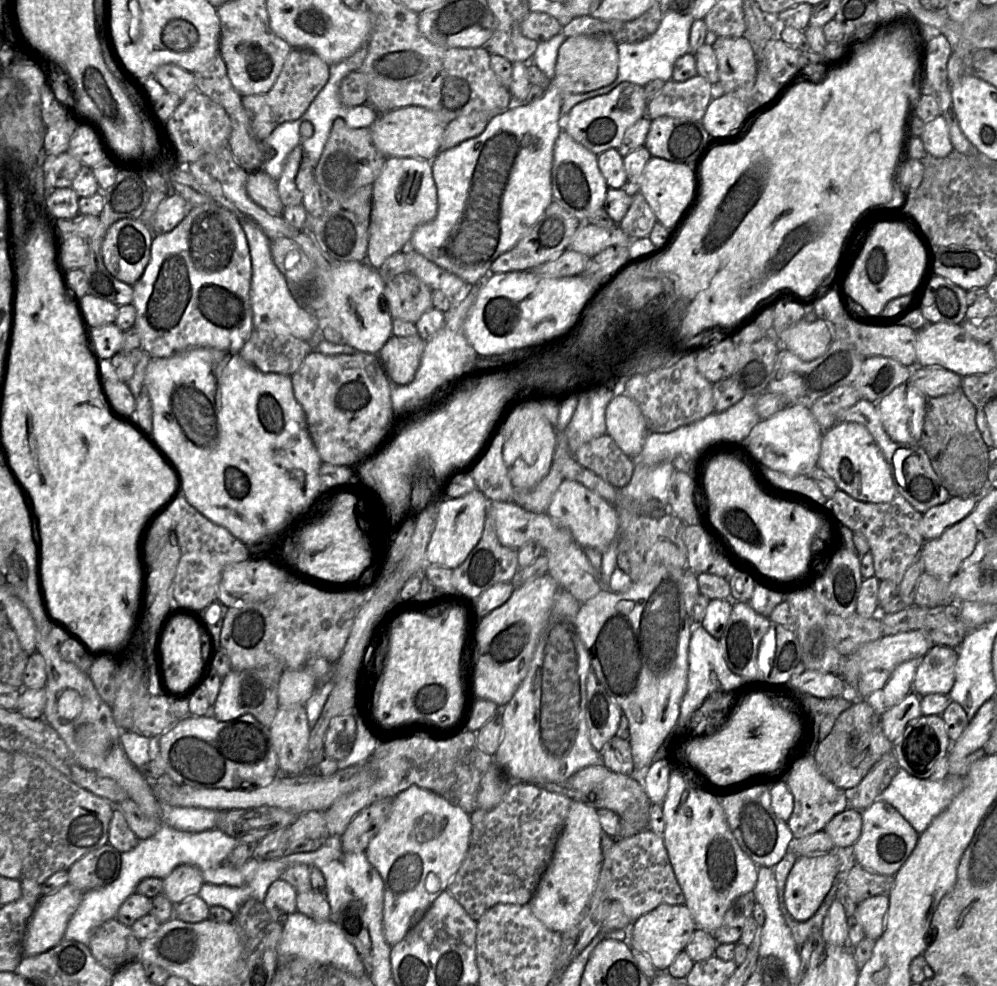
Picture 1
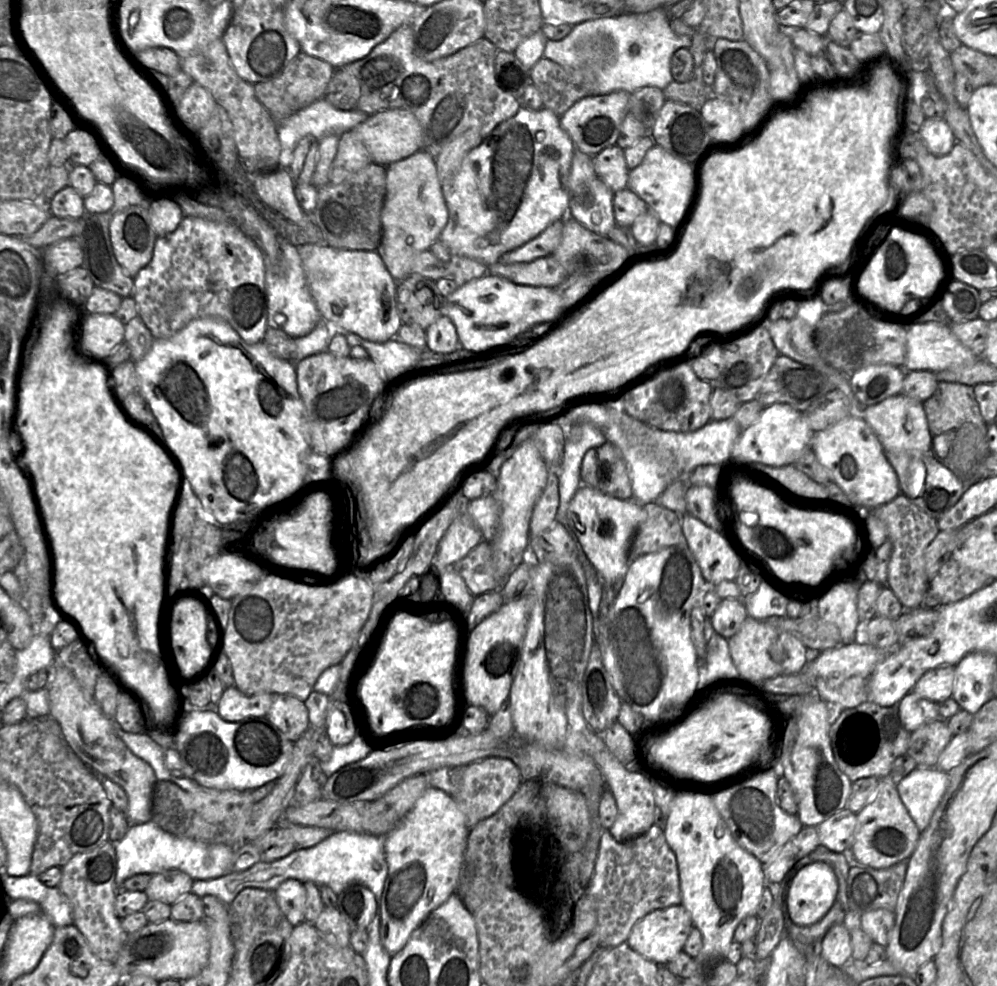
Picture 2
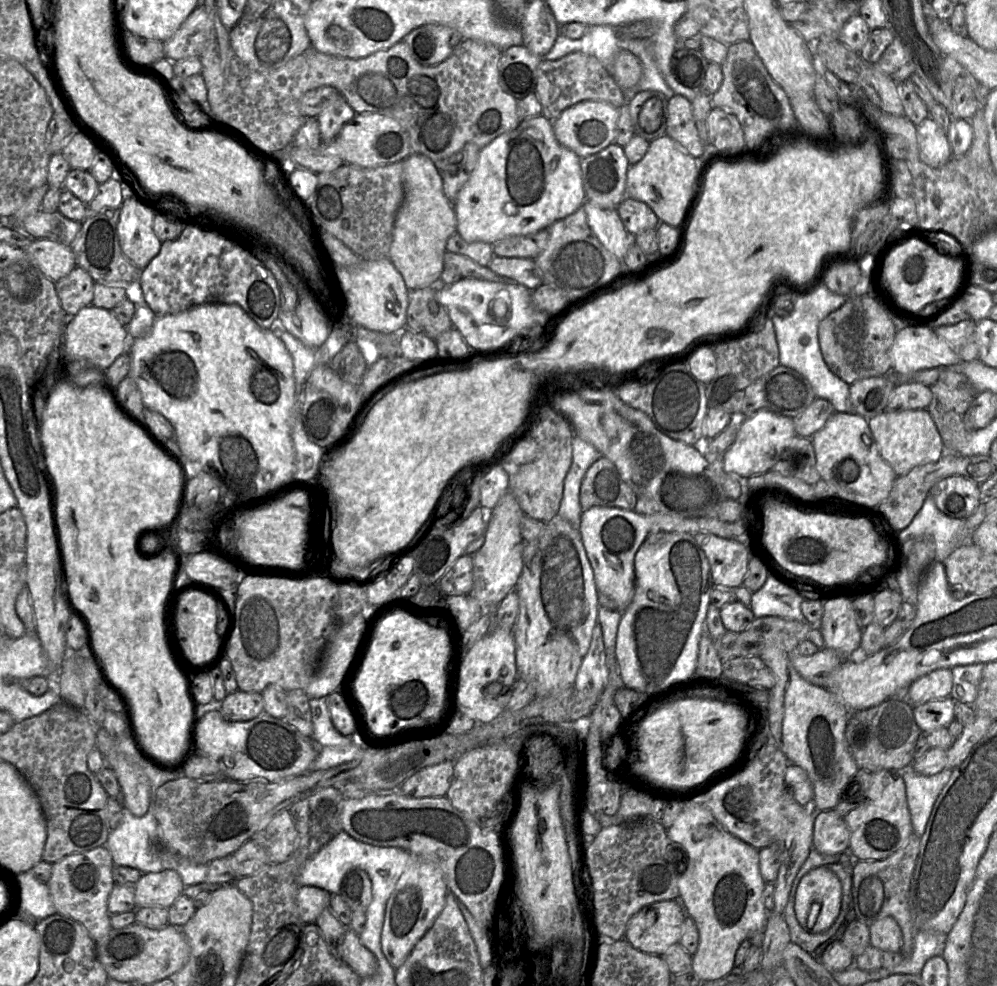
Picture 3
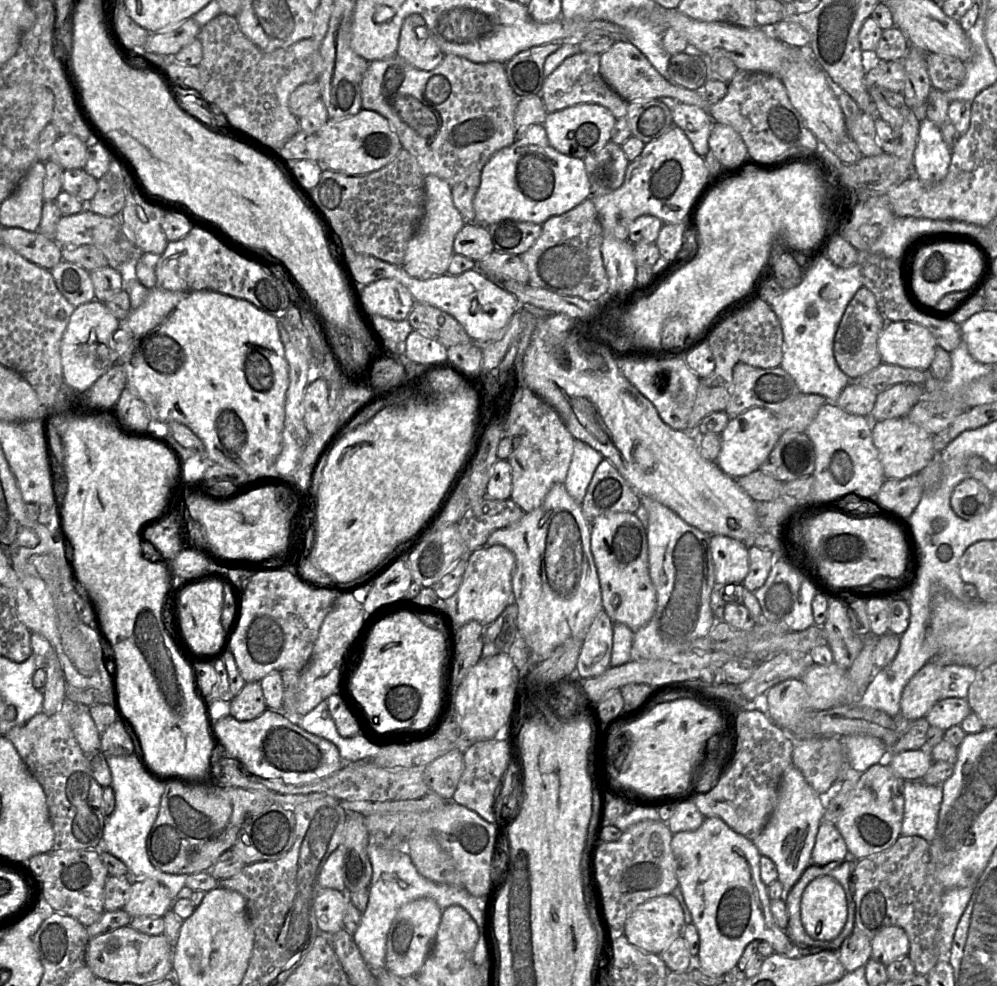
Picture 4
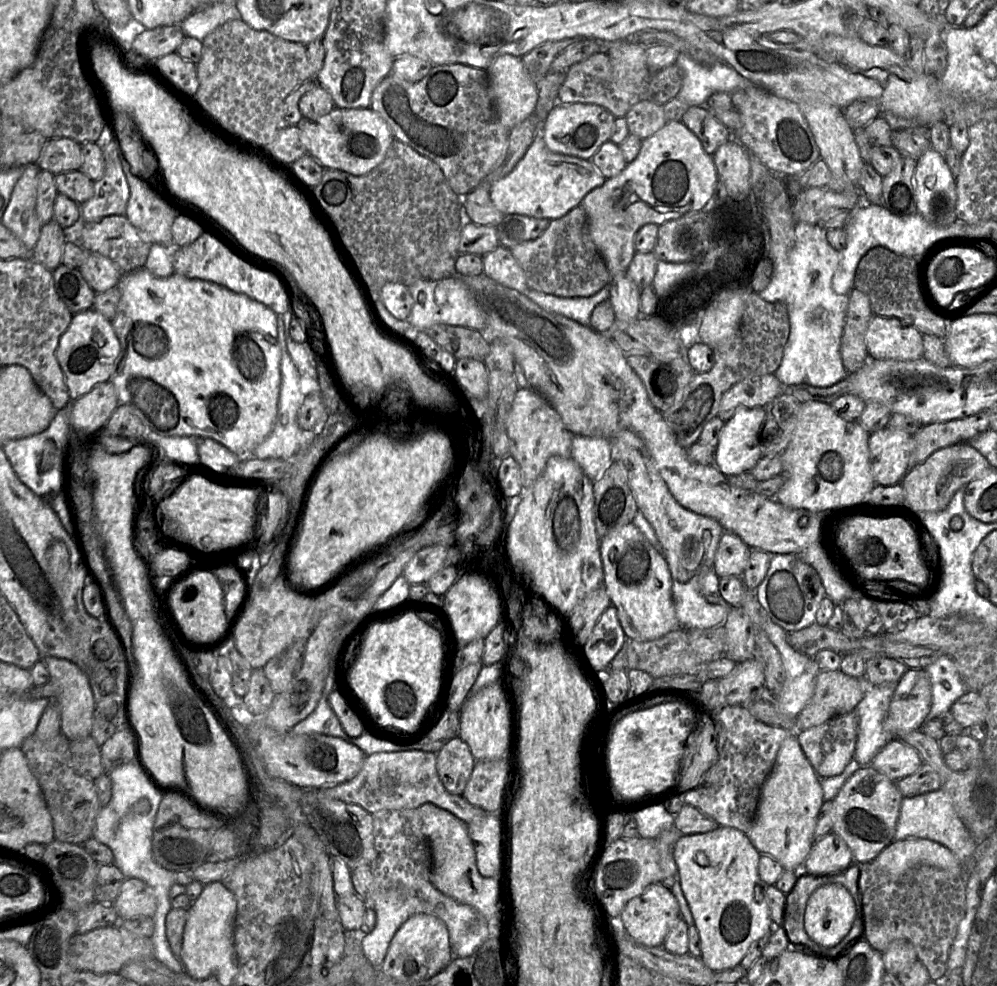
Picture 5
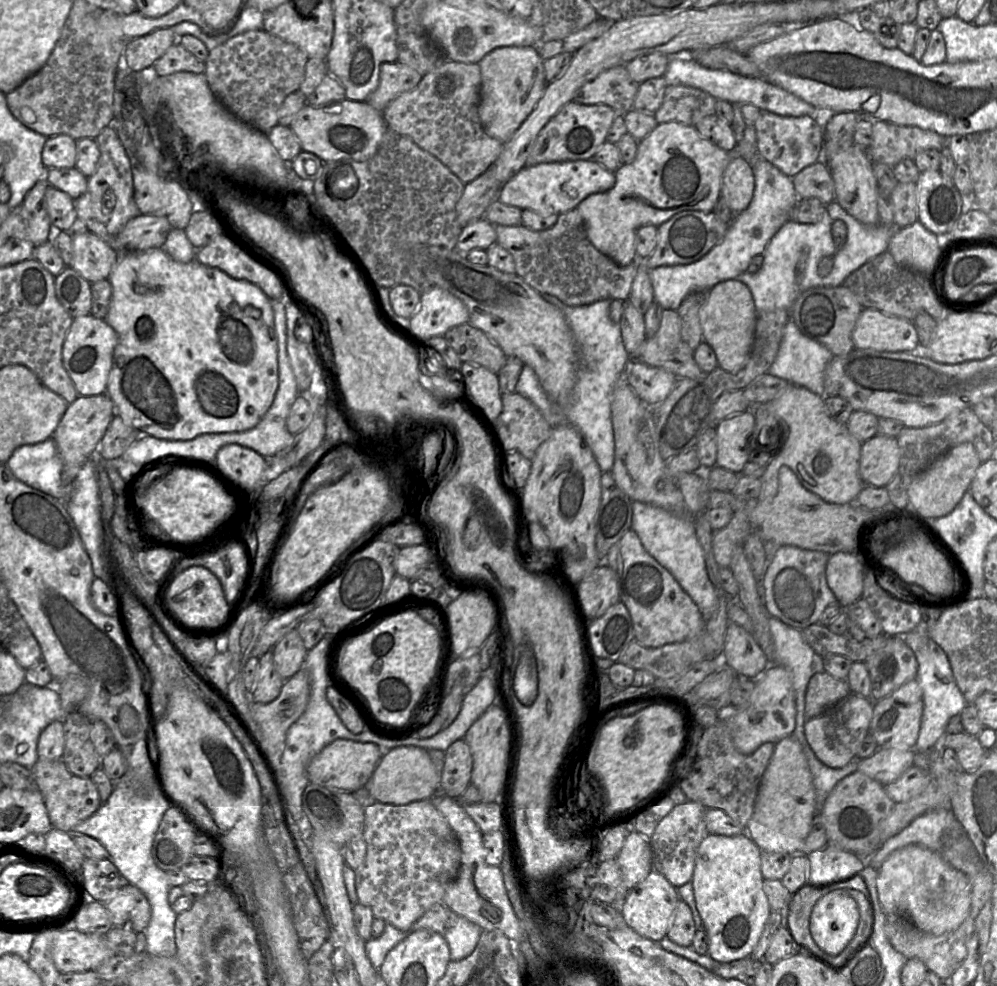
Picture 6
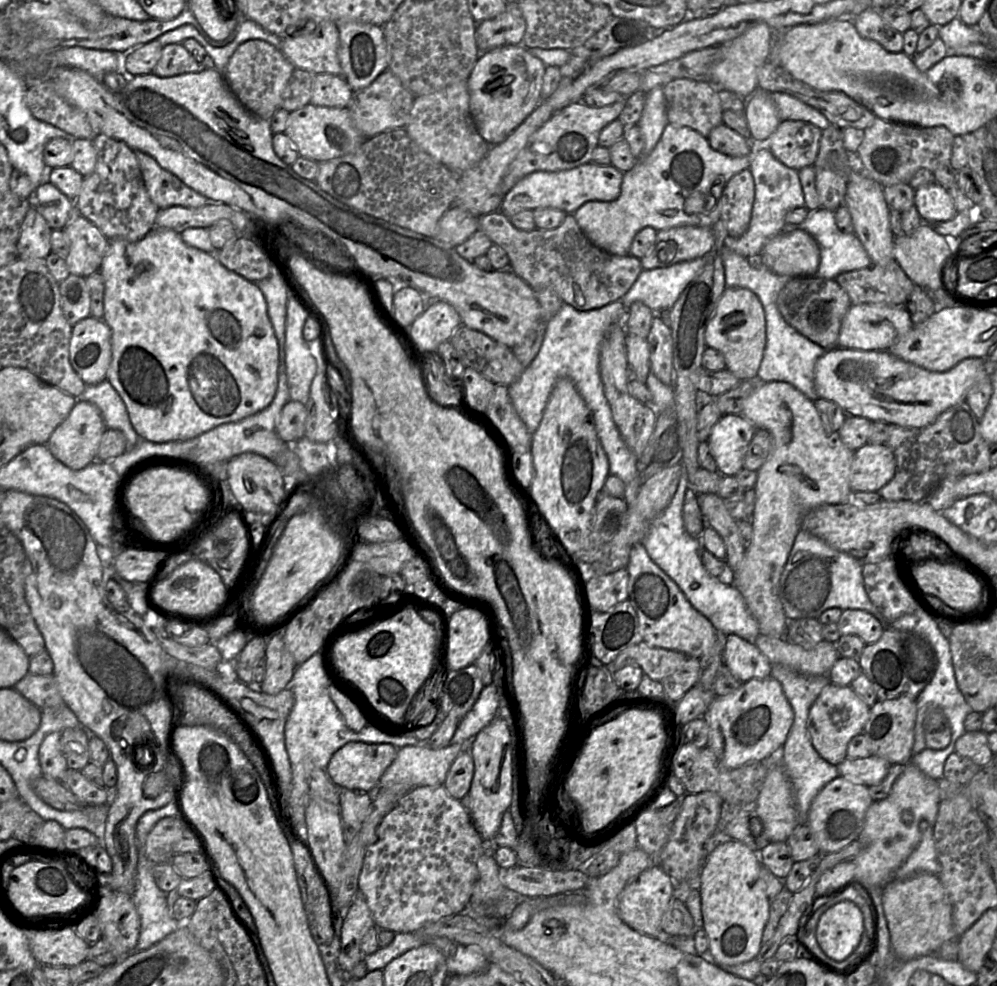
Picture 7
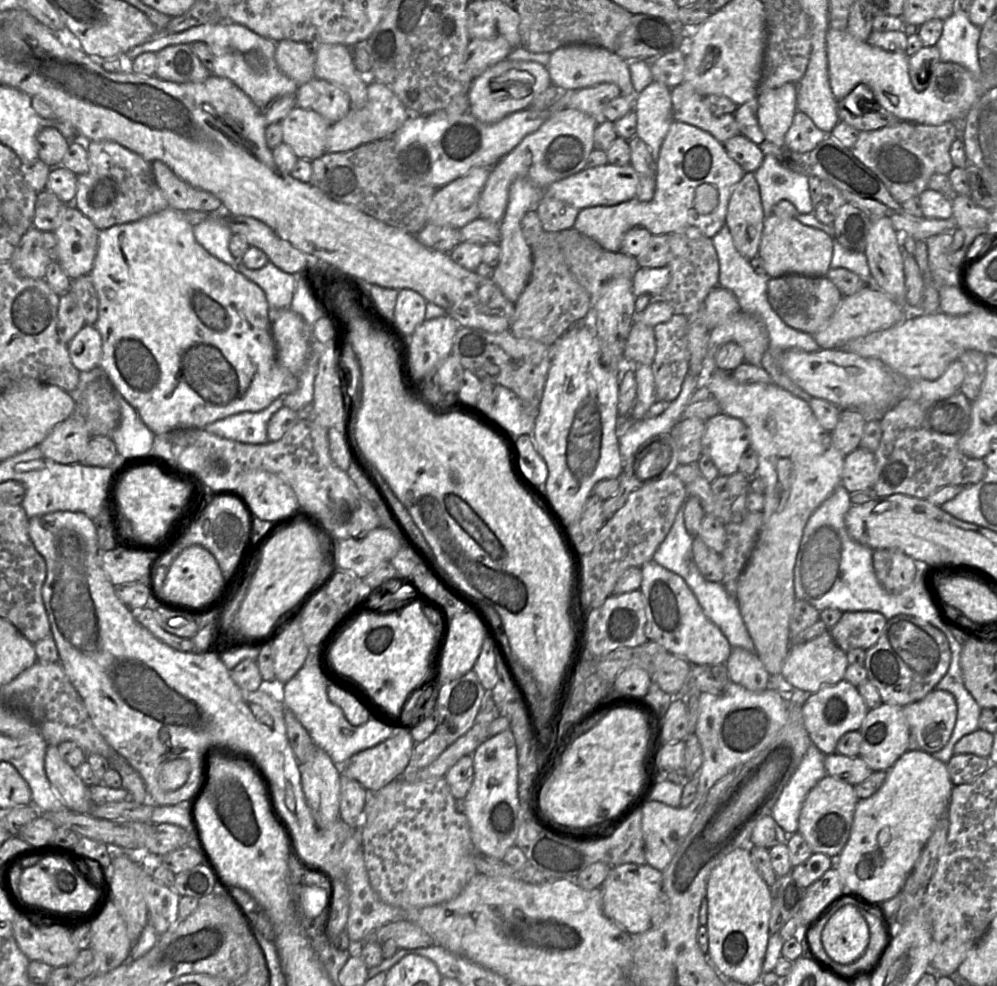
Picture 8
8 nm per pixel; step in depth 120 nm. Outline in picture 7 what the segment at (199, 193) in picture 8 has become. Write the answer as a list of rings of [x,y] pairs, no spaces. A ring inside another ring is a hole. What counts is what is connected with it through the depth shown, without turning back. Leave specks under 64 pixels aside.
[[[133,150],[151,201],[159,208],[172,206],[199,208],[209,203],[203,195],[186,186],[178,177],[163,169],[150,155]]]

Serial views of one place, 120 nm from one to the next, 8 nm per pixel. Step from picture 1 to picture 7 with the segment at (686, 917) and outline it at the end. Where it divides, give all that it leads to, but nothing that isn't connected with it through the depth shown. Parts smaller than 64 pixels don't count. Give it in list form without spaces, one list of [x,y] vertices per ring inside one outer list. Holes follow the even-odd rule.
[[[654,863],[626,884],[617,897],[616,910],[620,919],[633,930],[657,937],[661,932],[662,916],[673,896],[674,881]]]

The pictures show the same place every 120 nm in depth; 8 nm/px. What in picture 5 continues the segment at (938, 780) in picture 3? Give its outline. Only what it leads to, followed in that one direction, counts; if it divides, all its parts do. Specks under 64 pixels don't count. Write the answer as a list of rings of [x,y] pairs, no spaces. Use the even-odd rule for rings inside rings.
[[[943,788],[918,796],[903,798],[894,841],[909,838],[927,839],[939,843],[949,849],[962,864],[972,860],[977,847],[977,842],[959,818],[951,797]]]

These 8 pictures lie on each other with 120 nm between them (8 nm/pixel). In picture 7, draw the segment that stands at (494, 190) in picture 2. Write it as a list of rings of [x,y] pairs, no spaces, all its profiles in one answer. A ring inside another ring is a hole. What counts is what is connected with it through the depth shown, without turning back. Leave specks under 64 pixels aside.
[[[592,162],[555,172],[535,171],[520,179],[503,197],[499,211],[507,218],[523,210],[555,208],[573,214],[588,201],[611,202],[621,192],[623,172],[613,165],[596,165]]]

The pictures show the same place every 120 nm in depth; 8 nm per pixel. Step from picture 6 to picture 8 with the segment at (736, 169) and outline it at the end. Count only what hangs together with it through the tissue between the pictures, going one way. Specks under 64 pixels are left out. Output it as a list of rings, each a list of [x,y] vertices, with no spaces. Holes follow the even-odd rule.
[[[745,173],[730,194],[724,225],[729,229],[736,250],[747,261],[757,257],[764,219],[759,188],[754,174]]]

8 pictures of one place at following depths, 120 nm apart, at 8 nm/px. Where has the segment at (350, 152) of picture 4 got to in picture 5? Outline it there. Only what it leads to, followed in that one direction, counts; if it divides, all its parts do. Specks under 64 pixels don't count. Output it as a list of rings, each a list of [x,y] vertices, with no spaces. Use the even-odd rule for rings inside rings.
[[[334,107],[330,113],[317,119],[303,118],[297,126],[307,154],[324,169],[341,170],[354,176],[365,175],[378,166],[394,140],[387,122],[370,107]]]

